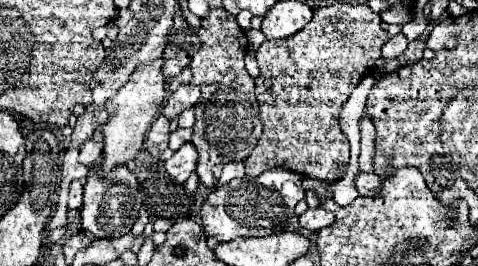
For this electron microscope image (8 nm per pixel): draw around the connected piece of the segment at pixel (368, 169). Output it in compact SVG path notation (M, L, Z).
M362 118L360 122L360 156L358 160L359 170L361 172L372 173L374 172L374 126L370 122L370 118Z

